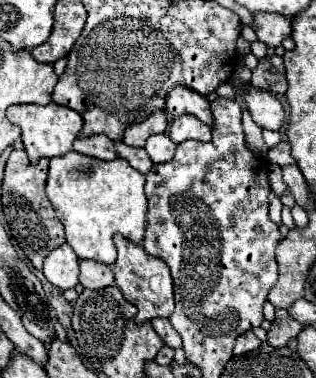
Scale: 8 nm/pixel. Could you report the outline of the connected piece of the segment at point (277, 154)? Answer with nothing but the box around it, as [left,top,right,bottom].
[271,140,295,166]

